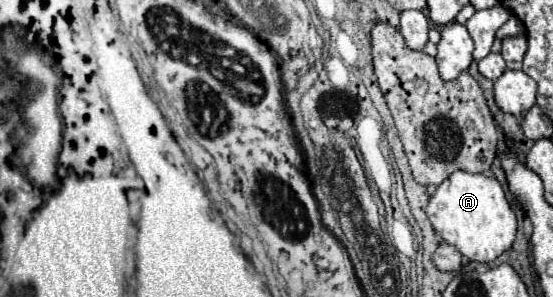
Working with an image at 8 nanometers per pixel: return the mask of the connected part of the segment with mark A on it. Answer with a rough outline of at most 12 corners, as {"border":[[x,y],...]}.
{"border":[[455,171],[427,217],[467,259],[509,251],[517,219],[495,177]]}

